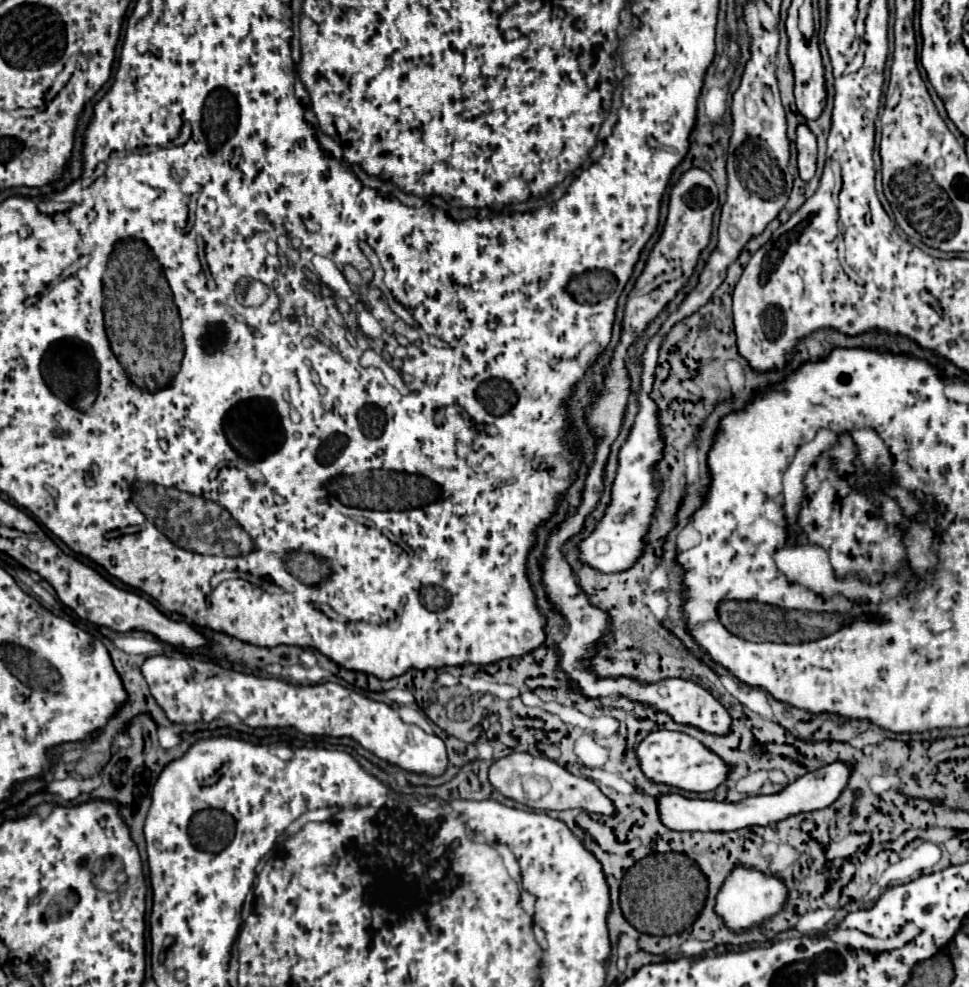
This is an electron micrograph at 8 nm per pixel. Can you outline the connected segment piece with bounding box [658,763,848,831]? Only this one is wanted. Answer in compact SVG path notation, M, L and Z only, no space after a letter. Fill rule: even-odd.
M832 763L832 765L826 765L824 769L818 769L814 773L800 777L798 781L784 787L780 793L746 797L738 803L686 799L678 793L670 793L670 795L658 797L660 819L664 821L664 825L676 831L736 831L736 829L744 829L752 825L766 827L770 823L778 823L786 817L792 817L804 811L818 811L818 809L830 807L838 799L846 783L848 783L848 765Z

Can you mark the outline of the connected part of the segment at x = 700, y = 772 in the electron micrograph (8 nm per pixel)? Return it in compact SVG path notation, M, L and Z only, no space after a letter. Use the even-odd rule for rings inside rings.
M654 731L650 733L636 749L636 759L640 763L642 773L652 783L664 783L682 791L702 793L714 791L730 773L728 765L720 761L710 749L706 749L700 741L688 737L678 731Z

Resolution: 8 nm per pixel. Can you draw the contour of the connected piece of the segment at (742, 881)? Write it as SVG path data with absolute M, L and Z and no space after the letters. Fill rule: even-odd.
M736 867L730 877L724 881L720 895L716 897L716 913L724 919L726 927L730 927L732 931L746 931L758 923L762 923L764 919L772 917L774 913L778 913L784 905L786 899L786 887L780 879L764 875L760 871L754 869L746 869L746 867Z

